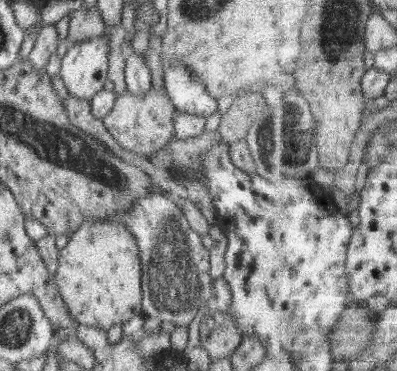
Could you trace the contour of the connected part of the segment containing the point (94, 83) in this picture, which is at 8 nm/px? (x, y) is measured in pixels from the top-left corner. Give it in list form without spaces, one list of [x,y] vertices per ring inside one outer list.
[[[89,38],[67,49],[60,64],[60,76],[69,94],[90,101],[96,92],[103,89],[107,80],[107,40]]]

